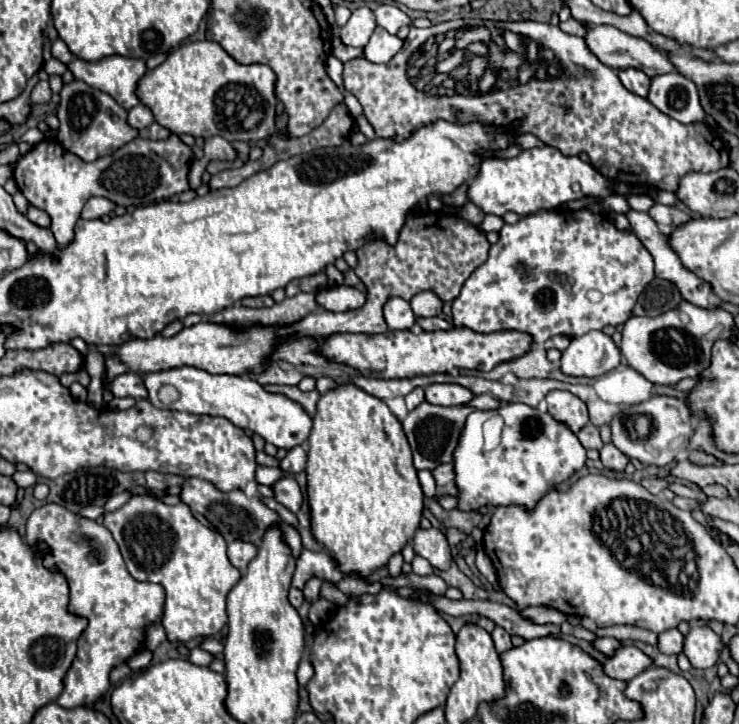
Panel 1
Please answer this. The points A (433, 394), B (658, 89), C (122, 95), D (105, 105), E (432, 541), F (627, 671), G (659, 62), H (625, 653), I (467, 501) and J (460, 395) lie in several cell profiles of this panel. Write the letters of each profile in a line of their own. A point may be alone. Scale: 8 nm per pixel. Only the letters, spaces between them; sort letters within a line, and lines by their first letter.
A J
B
C
D
E
F H
G
I

